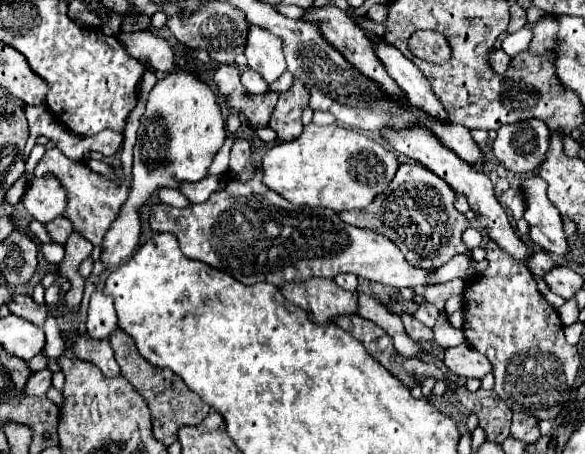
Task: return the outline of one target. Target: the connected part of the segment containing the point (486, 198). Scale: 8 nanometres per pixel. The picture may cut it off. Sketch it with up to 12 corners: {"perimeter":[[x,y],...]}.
{"perimeter":[[426,128],[384,132],[468,198],[470,210],[516,262],[532,250],[514,234],[494,184]]}

